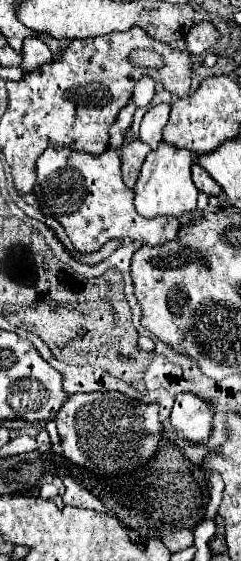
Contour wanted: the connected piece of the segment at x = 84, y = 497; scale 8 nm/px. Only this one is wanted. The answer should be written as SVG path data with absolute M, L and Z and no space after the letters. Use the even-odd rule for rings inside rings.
M66 476L66 478L64 478L64 486L66 486L66 492L64 492L62 500L64 500L66 506L96 508L96 510L102 508L102 510L106 510L106 506L104 506L98 498L94 498L94 496L90 494L90 490L86 490L86 486L82 486L76 478Z

